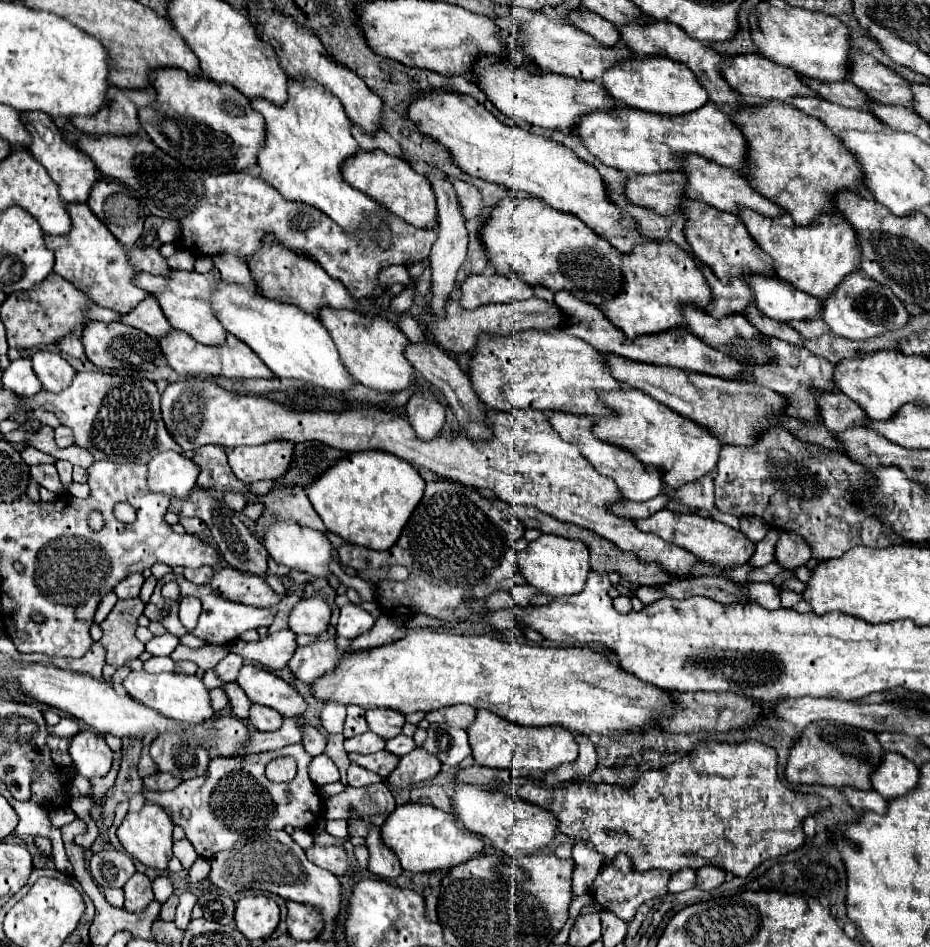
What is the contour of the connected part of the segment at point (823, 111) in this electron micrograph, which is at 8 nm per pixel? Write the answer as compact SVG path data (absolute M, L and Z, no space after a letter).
M804 96L794 98L792 104L800 112L818 118L834 132L844 132L844 130L882 132L884 130L884 124L872 112L858 112L858 110L842 108L840 104L832 104L820 98L804 98Z

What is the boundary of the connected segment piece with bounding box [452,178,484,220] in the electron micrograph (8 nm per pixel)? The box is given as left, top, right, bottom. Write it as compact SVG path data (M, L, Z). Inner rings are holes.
M452 178L452 184L456 188L464 218L472 220L472 218L480 216L482 210L484 210L484 202L482 202L482 194L478 192L478 188L474 188L474 184L468 184L468 182L462 182L462 180L454 180L454 178Z

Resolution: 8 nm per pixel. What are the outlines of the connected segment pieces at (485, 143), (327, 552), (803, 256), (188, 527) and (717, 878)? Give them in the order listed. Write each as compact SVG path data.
M428 92L428 96L420 96L410 104L408 114L426 136L450 148L454 162L466 174L528 192L556 210L578 216L592 232L606 238L620 252L632 252L638 244L646 242L638 222L612 202L600 172L556 140L530 134L518 126L506 126L474 98L456 92Z
M288 520L288 522L276 522L268 528L266 538L264 538L264 546L268 550L268 554L282 566L296 570L296 572L304 572L308 576L314 578L330 578L330 560L334 558L334 548L330 546L330 542L326 540L326 536L318 530L306 528L306 526L298 526L296 522Z
M744 210L740 218L756 244L772 256L776 274L782 280L790 280L790 284L802 288L802 292L810 296L826 300L826 296L830 296L848 274L860 270L862 254L856 232L838 212L822 214L810 226L798 226L790 216L780 216L776 220L762 218L750 210Z
M184 518L182 520L182 526L184 526L186 534L200 534L206 528L200 518Z
M706 866L706 868L698 868L696 870L696 888L700 890L712 890L718 888L720 884L724 884L726 880L726 872L722 872L722 868L714 868L714 866Z

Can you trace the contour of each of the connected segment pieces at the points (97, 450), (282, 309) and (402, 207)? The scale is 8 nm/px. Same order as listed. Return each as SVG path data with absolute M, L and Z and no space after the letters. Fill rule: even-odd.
M78 372L66 390L58 394L42 390L32 400L24 400L30 408L48 410L60 420L60 424L72 428L74 444L88 450L94 460L146 464L158 452L182 452L182 448L168 436L160 416L160 392L150 380L102 372Z
M218 278L218 292L212 296L212 306L222 322L222 326L246 342L258 358L274 372L278 378L304 380L316 384L328 392L346 392L354 388L354 378L340 364L336 344L332 342L328 330L314 316L304 314L300 308L276 300L268 300L244 286L230 286Z
M360 150L356 156L346 160L346 164L342 166L342 174L352 186L356 186L360 192L368 194L372 200L386 206L404 222L416 228L436 230L438 210L436 210L436 196L432 184L428 182L426 176L414 172L406 160L390 156L384 150L372 150L372 152Z

